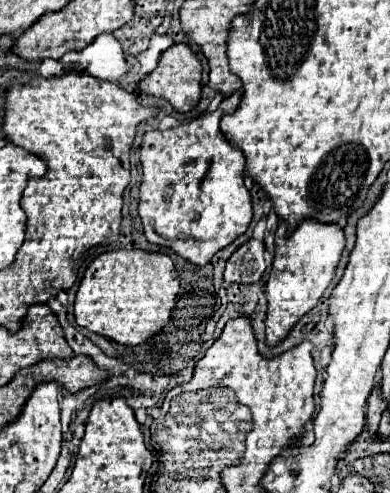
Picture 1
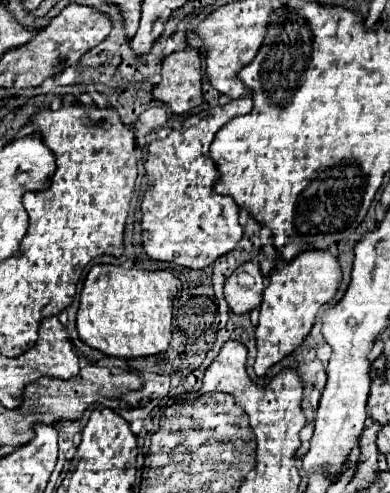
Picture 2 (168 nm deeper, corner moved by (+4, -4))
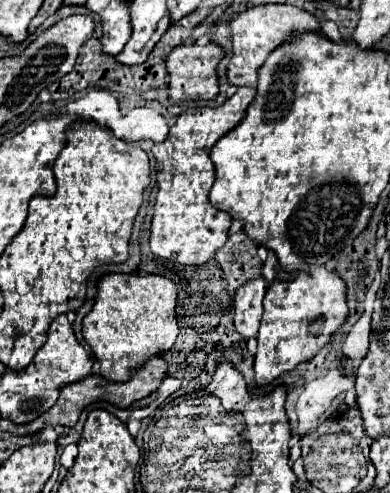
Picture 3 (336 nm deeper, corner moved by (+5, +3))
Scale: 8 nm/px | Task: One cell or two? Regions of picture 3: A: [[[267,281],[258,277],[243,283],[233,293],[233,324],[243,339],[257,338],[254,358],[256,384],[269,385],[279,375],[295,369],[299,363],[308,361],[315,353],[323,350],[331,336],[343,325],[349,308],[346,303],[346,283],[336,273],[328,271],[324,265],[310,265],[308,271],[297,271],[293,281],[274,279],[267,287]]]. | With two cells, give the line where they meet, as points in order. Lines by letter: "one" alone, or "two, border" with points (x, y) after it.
A: two, border (267, 287), (262, 299), (262, 313), (256, 331), (257, 337)

